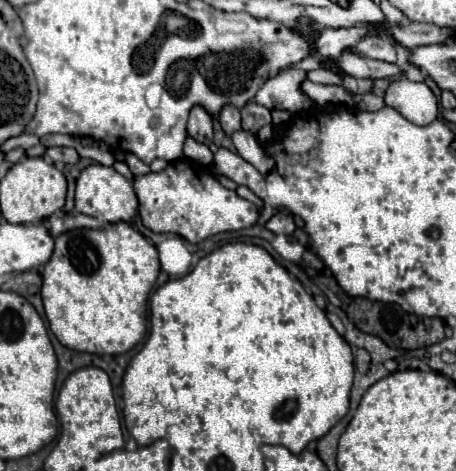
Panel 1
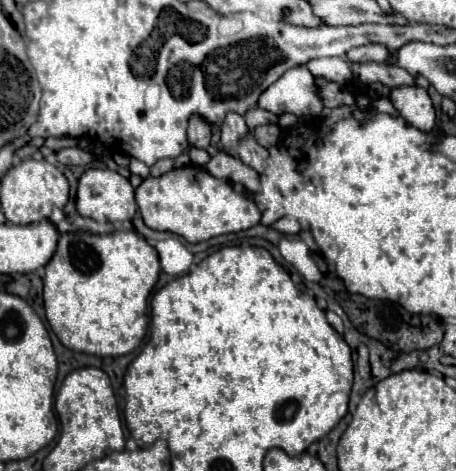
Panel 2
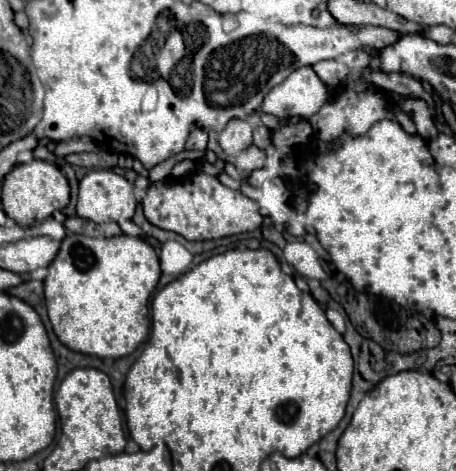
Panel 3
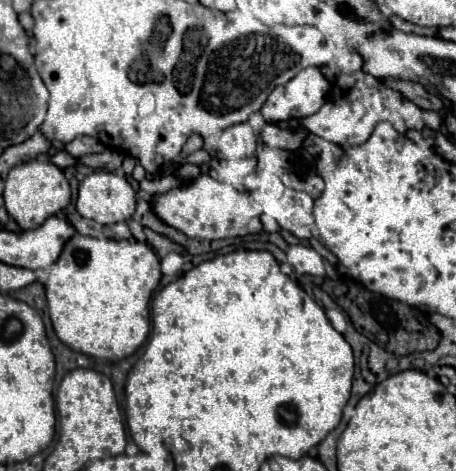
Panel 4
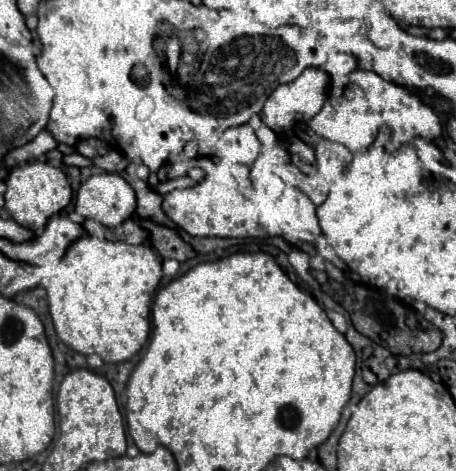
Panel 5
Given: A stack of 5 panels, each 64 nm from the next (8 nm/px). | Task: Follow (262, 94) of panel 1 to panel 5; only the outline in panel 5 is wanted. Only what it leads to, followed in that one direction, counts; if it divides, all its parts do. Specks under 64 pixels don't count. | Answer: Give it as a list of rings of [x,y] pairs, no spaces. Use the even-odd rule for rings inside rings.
[[[306,68],[294,82],[290,84],[280,84],[280,88],[276,88],[264,108],[262,108],[262,122],[266,126],[270,126],[272,130],[276,132],[284,132],[290,128],[290,124],[298,118],[298,116],[304,116],[304,122],[310,120],[316,112],[320,112],[320,108],[324,106],[324,100],[328,98],[328,88],[330,88],[330,76],[320,70],[320,68]]]

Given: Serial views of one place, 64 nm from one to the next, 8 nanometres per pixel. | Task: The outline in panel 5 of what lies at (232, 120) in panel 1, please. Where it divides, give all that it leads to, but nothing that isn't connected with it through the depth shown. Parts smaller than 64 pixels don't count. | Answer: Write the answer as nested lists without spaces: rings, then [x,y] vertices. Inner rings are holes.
[[[240,124],[236,128],[228,128],[218,140],[216,148],[224,158],[240,164],[252,164],[262,150],[262,144],[258,142],[250,124]]]

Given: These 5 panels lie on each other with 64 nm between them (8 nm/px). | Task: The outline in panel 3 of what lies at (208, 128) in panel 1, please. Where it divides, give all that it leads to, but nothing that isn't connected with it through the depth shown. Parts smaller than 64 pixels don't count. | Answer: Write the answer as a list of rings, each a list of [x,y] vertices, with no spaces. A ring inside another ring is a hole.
[[[192,126],[186,150],[206,150],[206,144],[208,144],[208,134],[200,126]]]

